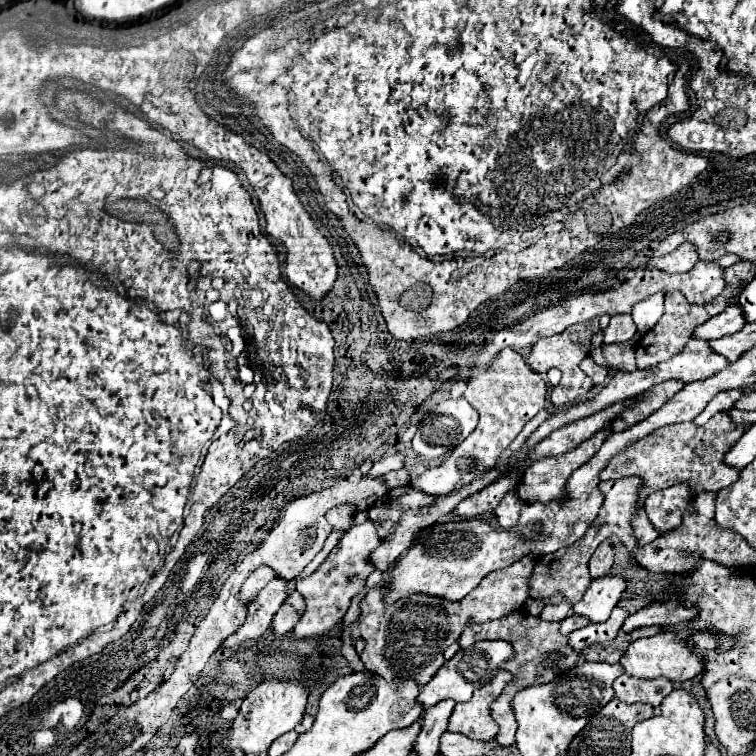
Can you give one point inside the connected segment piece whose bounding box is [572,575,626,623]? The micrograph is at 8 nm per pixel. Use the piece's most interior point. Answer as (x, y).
(602, 596)

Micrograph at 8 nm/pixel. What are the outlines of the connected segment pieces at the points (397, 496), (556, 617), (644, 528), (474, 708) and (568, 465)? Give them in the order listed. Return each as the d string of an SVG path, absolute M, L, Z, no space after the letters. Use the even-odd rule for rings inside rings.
M402 487L402 489L392 489L386 499L376 501L370 507L370 519L376 519L380 527L380 535L386 537L390 529L400 521L404 511L414 509L414 507L426 507L434 501L434 497L426 497L422 491L414 487Z
M544 605L540 617L548 621L562 621L568 615L570 607L568 605Z
M720 411L702 427L696 423L674 423L674 425L660 427L660 429L652 431L648 437L636 441L634 445L630 445L628 449L624 449L622 453L618 453L616 457L612 457L608 461L606 469L600 475L602 481L620 479L620 477L628 477L628 475L640 475L644 479L644 487L640 491L638 515L632 519L632 529L634 529L638 547L644 547L658 537L658 531L650 525L650 521L642 509L644 499L650 493L676 485L676 483L688 483L692 489L692 495L698 495L698 493L702 493L702 489L718 491L722 487L732 485L732 481L738 481L740 469L728 467L724 463L724 455L734 447L734 443L744 435L744 431L746 431L746 425L734 423L728 411Z
M500 671L488 685L474 691L474 697L468 703L456 703L448 731L462 733L472 739L488 741L498 733L496 721L490 717L490 705L502 693L502 689L512 681L512 673Z
M580 443L570 453L536 461L520 477L520 485L516 485L518 497L524 503L566 501L566 481L570 473L574 473L574 469L584 465L590 457L590 449Z

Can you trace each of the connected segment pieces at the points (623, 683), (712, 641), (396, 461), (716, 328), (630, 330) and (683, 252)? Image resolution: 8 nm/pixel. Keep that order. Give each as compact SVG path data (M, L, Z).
M620 675L614 681L616 697L624 703L648 703L652 707L658 707L662 699L672 691L672 683L664 677L652 679L652 681L640 681L628 675Z
M698 633L698 635L694 637L694 641L696 641L696 645L698 645L700 651L718 647L718 639L716 639L716 637L710 637L710 633Z
M392 455L392 457L384 457L380 461L374 463L372 471L368 472L369 477L380 477L388 471L394 471L394 469L400 469L404 465L404 455Z
M732 305L726 311L712 317L710 321L706 321L704 325L696 327L694 337L710 341L710 339L718 339L724 335L732 335L738 329L742 329L742 325L746 325L746 321L742 317L742 309L740 309L740 305Z
M614 315L610 319L610 325L604 329L604 343L624 343L634 339L636 325L632 321L632 315Z
M684 241L676 251L660 259L658 269L668 271L668 273L684 273L684 271L690 271L696 261L698 261L698 251L694 249L694 245Z

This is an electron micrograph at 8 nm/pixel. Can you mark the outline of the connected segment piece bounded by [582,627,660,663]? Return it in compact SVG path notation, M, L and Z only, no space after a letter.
M642 627L642 629L634 629L632 633L624 633L620 631L618 637L606 645L590 645L582 651L582 655L586 657L586 661L602 661L602 663L618 663L620 657L624 655L624 651L628 649L628 645L640 637L652 637L660 633L660 627Z

